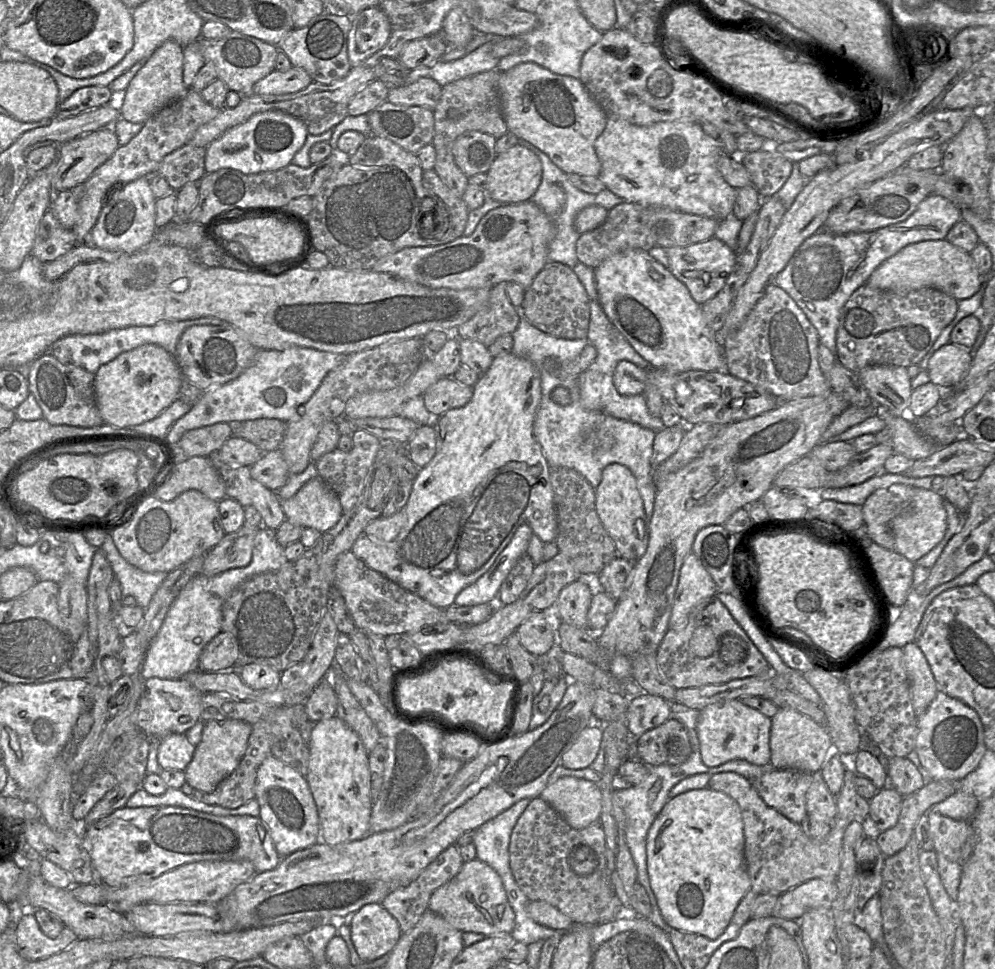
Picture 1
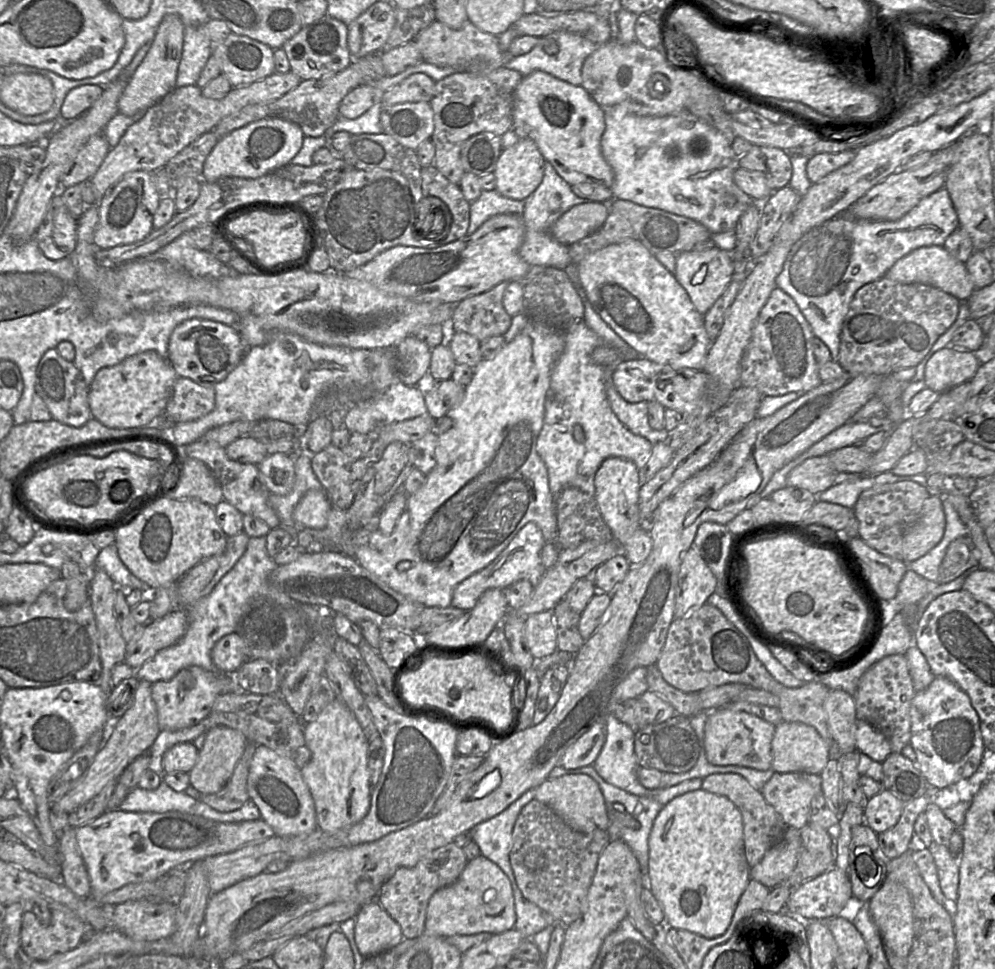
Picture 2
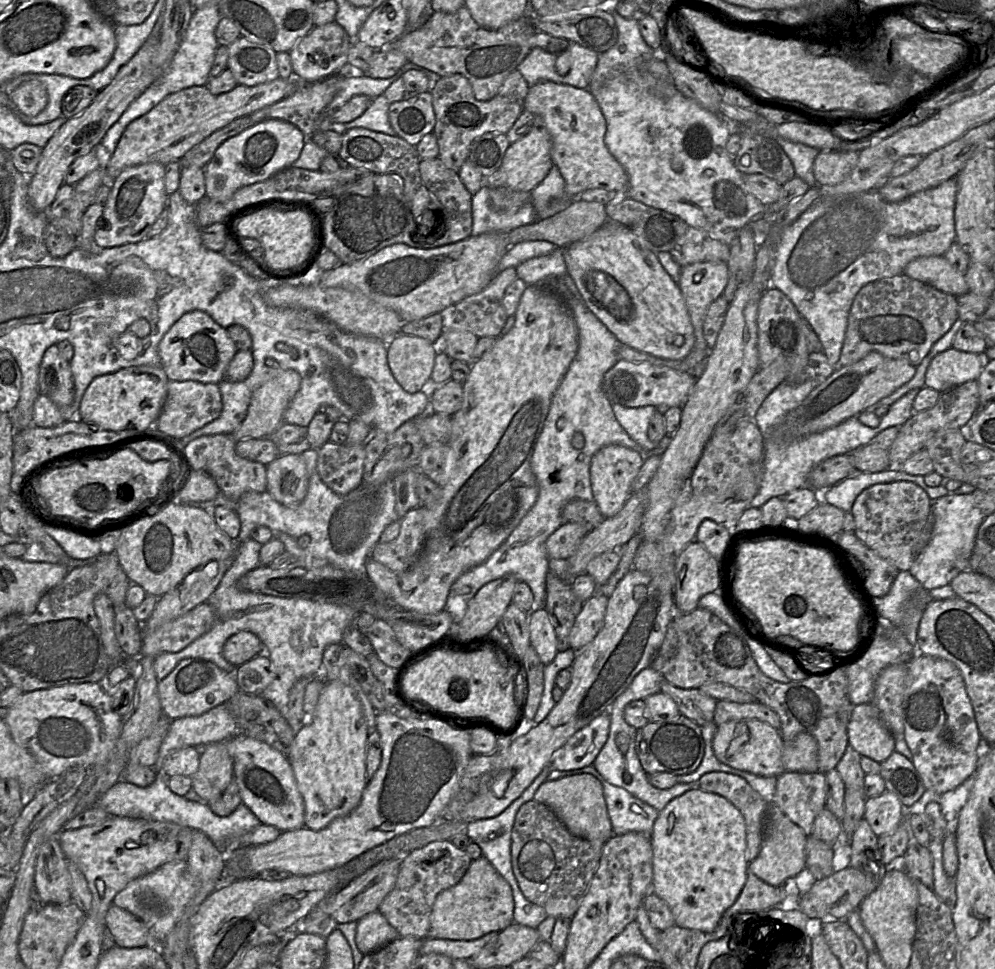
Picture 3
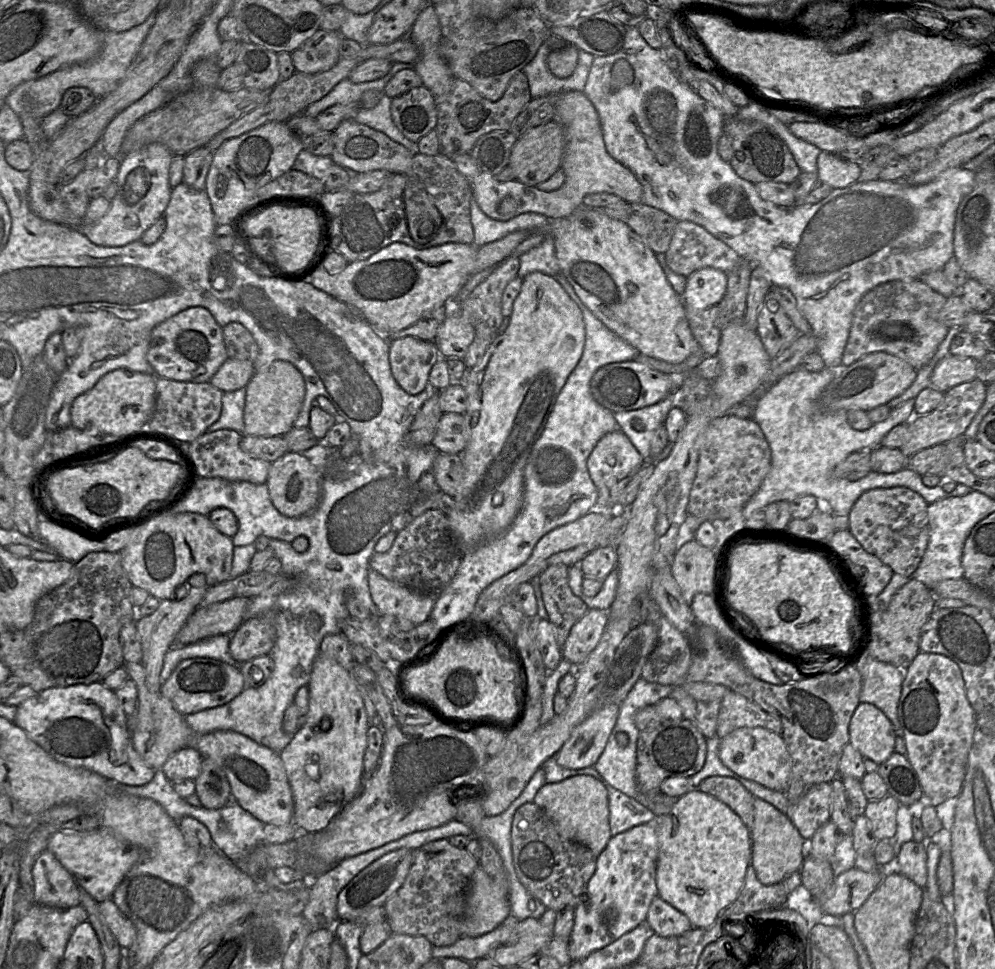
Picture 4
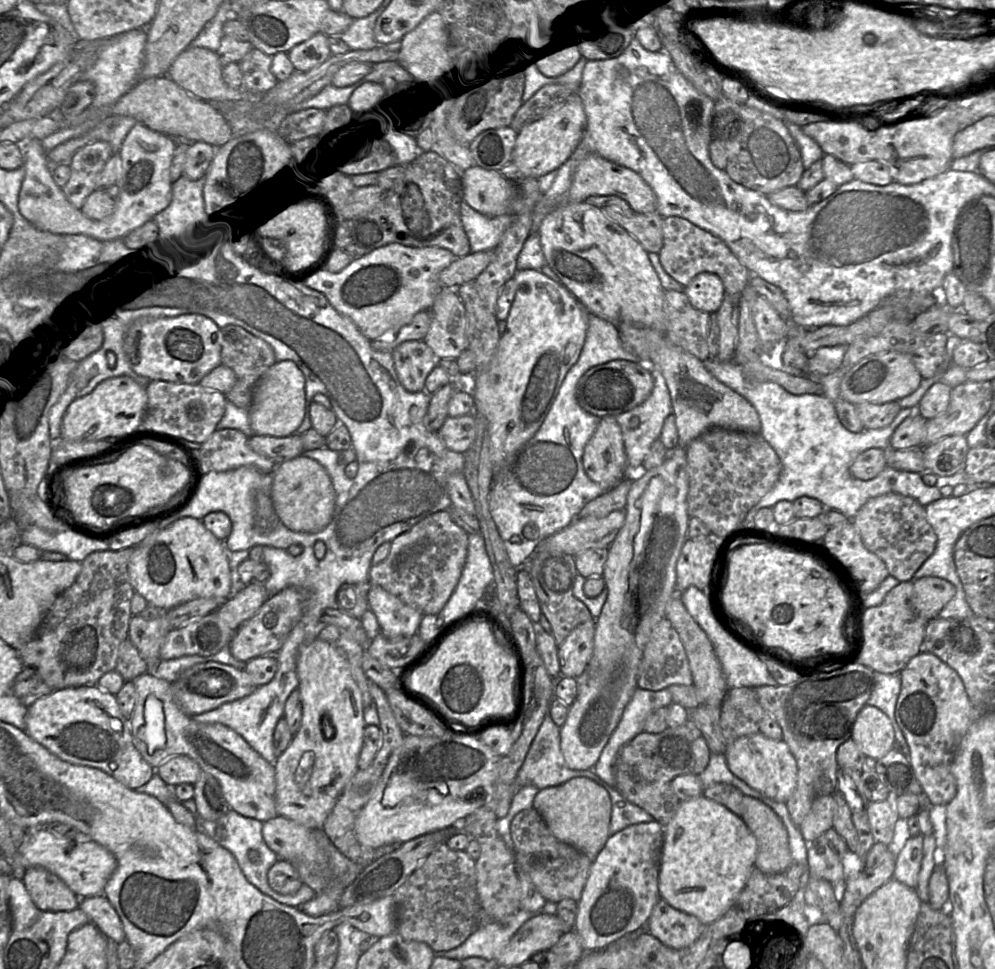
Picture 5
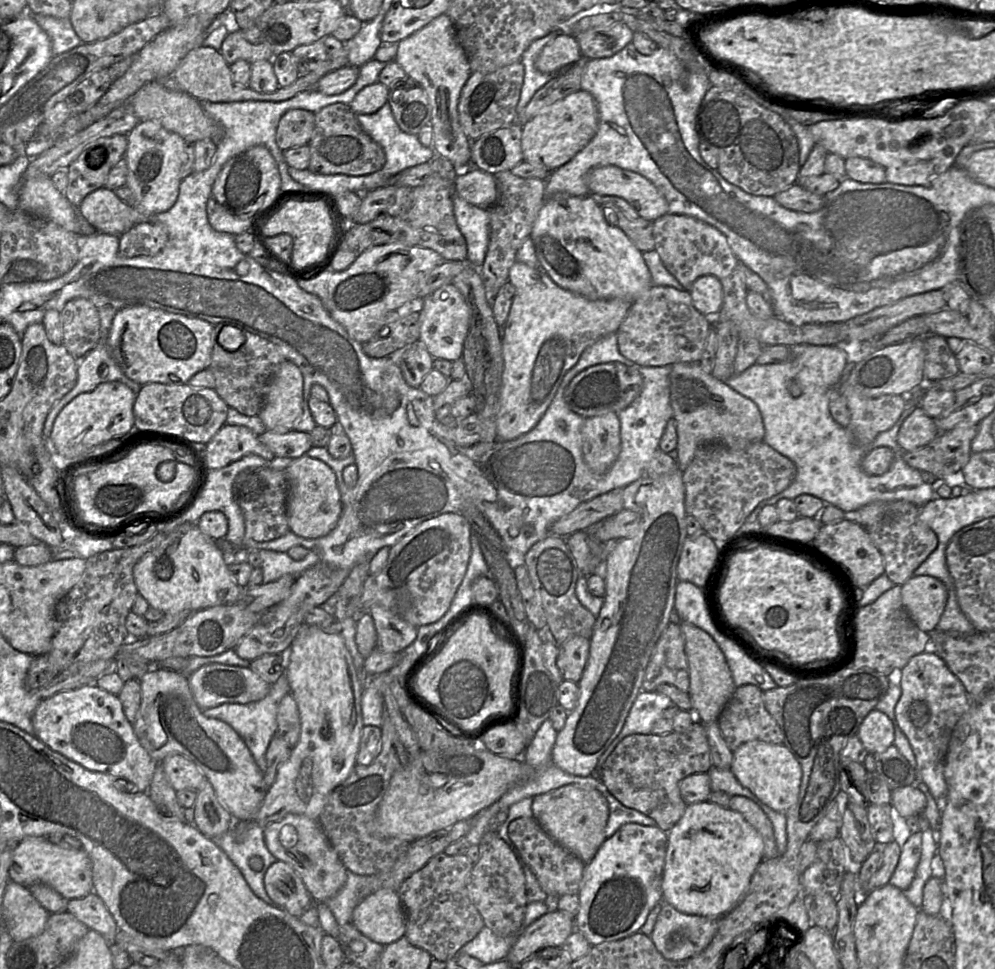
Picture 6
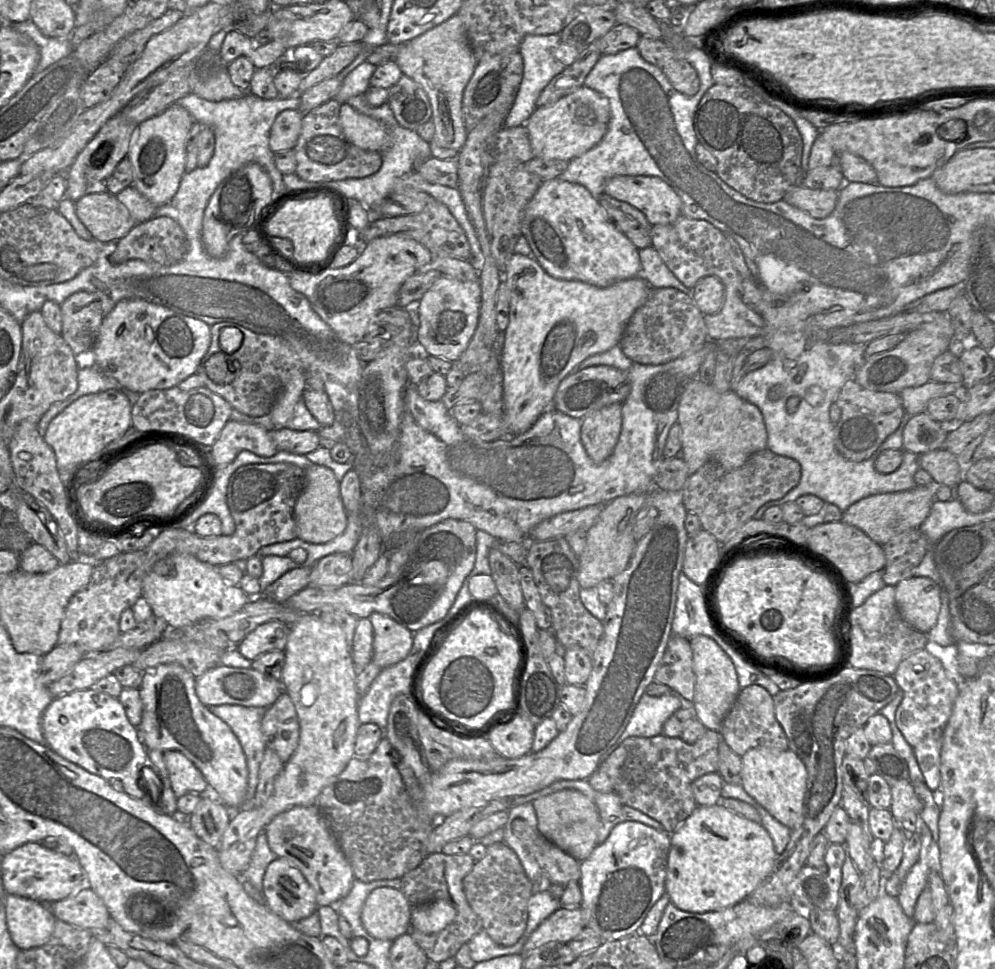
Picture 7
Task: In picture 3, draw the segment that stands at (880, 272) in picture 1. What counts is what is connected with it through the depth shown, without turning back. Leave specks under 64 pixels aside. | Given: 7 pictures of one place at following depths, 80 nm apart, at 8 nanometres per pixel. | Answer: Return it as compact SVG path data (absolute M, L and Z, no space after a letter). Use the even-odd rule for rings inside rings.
M944 256L916 258L905 267L903 274L953 296L969 292L965 275L956 270Z

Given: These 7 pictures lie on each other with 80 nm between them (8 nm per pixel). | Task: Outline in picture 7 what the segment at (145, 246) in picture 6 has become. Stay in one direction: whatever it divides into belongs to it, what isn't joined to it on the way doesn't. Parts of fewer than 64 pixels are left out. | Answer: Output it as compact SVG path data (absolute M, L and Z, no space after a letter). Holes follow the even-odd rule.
M159 216L137 223L124 237L120 238L110 260L120 264L130 259L139 259L152 265L168 267L179 263L187 251L188 242L181 226L170 217Z

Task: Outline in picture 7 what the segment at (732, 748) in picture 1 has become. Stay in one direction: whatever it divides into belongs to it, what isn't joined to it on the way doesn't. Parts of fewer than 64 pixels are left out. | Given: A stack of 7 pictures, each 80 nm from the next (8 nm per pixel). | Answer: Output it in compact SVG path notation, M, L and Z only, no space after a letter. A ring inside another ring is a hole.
M766 747L749 749L741 756L741 779L744 790L763 806L776 820L793 829L801 819L806 791L807 769L797 754L790 749Z

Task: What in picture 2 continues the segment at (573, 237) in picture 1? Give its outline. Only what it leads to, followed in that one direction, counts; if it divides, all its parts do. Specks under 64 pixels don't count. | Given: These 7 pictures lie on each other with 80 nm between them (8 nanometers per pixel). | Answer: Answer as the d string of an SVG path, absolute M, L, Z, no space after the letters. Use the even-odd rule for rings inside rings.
M546 161L544 177L541 184L524 201L523 220L526 227L526 234L519 249L519 254L522 259L531 266L553 266L560 269L564 269L572 263L569 246L556 241L550 235L550 228L567 210L586 201L588 200L575 195L572 186L557 173L550 162Z

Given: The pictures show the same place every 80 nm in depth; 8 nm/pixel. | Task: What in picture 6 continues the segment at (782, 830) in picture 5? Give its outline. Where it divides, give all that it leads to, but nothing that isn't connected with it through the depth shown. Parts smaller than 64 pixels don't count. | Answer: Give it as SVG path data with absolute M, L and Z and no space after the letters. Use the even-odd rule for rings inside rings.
M732 796L728 807L739 812L761 835L764 843L764 859L779 856L772 823L755 802L744 796Z

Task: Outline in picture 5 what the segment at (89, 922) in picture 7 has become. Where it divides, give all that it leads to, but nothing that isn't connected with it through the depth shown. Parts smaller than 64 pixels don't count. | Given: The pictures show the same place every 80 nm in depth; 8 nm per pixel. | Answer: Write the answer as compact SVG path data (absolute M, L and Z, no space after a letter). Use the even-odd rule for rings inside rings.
M98 895L83 898L80 900L78 908L84 911L90 922L93 923L107 939L115 941L116 943L121 943L126 940L121 919L105 896Z

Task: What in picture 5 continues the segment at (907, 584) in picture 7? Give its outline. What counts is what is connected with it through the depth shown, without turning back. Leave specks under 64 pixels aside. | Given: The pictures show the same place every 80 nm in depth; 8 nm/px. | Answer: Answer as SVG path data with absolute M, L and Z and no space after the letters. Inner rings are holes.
M922 577L913 582L912 606L920 617L929 622L939 616L955 593L955 586L943 578Z

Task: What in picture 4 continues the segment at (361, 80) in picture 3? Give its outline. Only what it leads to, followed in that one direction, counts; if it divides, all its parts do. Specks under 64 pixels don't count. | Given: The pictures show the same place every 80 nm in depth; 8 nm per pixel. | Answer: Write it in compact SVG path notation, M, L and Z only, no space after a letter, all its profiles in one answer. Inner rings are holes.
M388 73L381 81L374 82L374 80L367 82L355 83L349 79L344 79L336 84L333 89L328 92L320 100L308 105L300 114L307 116L317 116L324 110L335 105L357 104L361 95L367 90L378 90L384 92L385 86L393 74Z

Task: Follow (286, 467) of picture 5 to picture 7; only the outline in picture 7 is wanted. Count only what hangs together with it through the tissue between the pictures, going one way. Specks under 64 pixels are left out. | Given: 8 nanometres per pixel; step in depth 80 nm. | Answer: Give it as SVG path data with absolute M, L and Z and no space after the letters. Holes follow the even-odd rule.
M312 464L305 469L305 484L294 507L294 519L300 539L312 544L324 544L341 535L347 527L340 481L334 472L322 465Z

